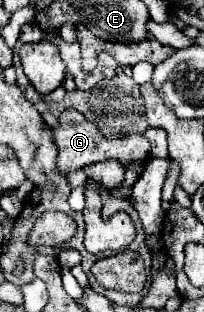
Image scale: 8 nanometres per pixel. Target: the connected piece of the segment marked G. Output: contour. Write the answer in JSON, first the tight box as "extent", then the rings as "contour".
{"extent":[53,110,149,176],"contour":[[[65,110],[59,116],[59,126],[53,128],[53,142],[57,146],[57,170],[61,176],[67,176],[73,170],[79,170],[87,164],[101,162],[101,160],[119,160],[121,164],[131,164],[131,162],[145,162],[147,152],[149,152],[149,142],[141,134],[125,136],[125,138],[105,138],[95,124],[85,120],[83,114],[77,110]]]}

